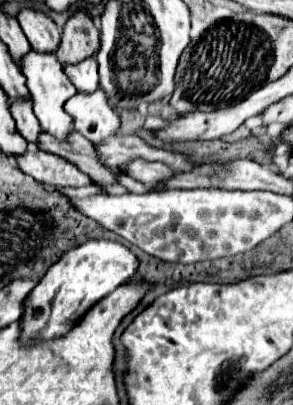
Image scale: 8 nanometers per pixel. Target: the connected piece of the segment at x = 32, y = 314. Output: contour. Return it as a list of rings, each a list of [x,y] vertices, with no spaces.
[[[87,241],[73,247],[65,257],[51,265],[39,285],[27,295],[19,317],[21,341],[35,341],[37,333],[43,329],[45,339],[59,339],[67,335],[97,301],[113,293],[125,279],[129,279],[137,271],[137,265],[137,257],[117,241]]]

